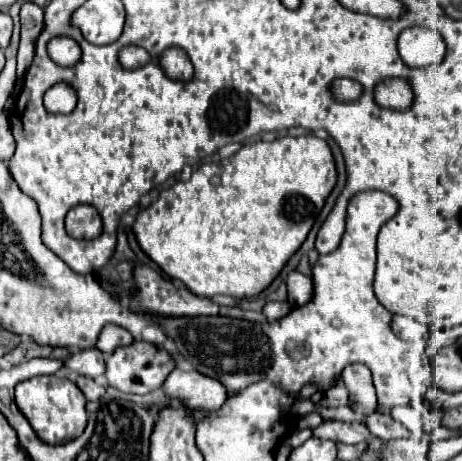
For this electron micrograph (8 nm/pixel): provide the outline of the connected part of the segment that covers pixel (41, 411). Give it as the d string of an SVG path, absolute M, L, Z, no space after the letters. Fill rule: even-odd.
M34 376L16 386L16 406L30 422L38 440L44 444L64 444L80 436L86 428L86 398L74 382L62 376Z

